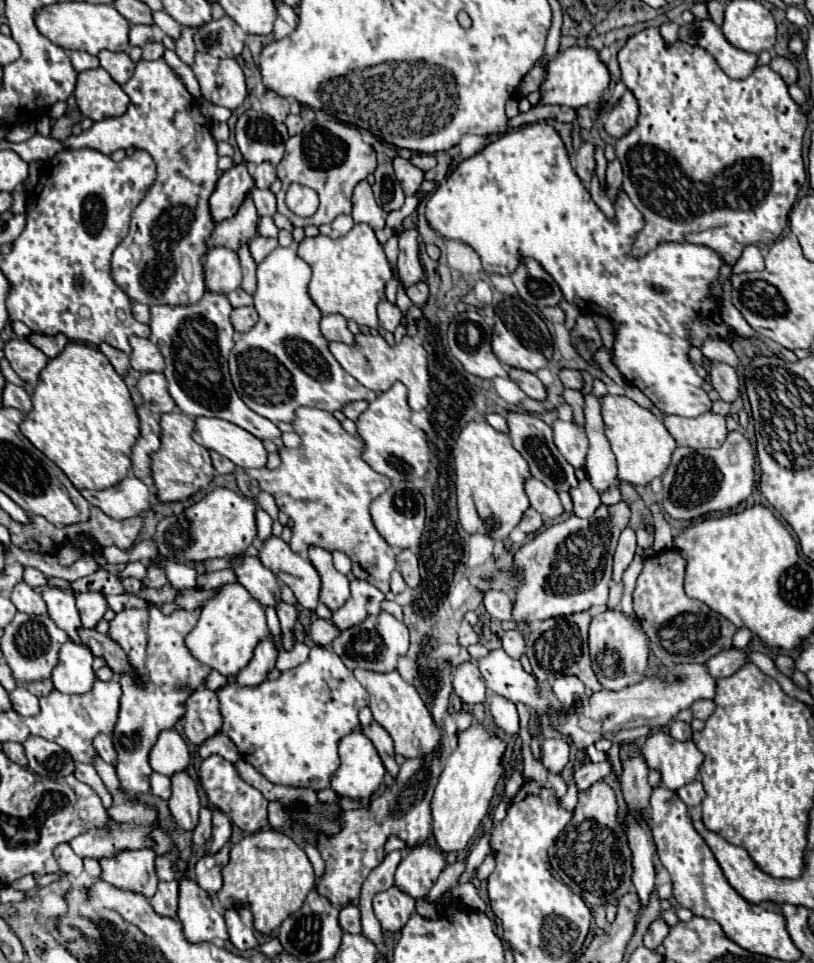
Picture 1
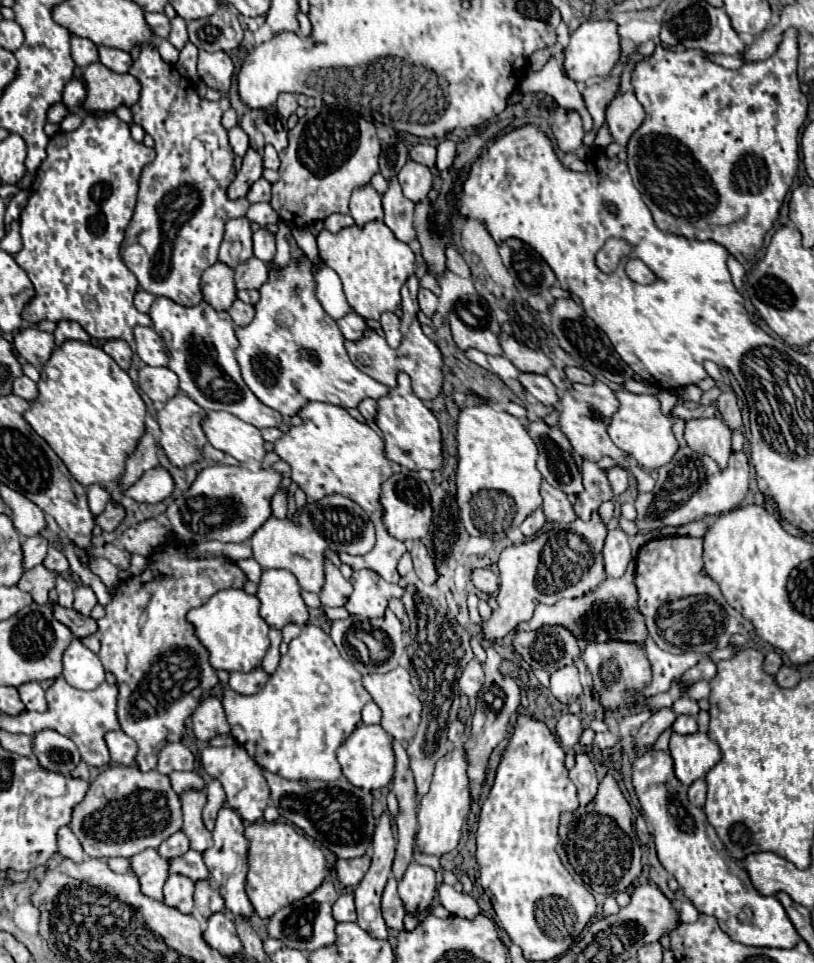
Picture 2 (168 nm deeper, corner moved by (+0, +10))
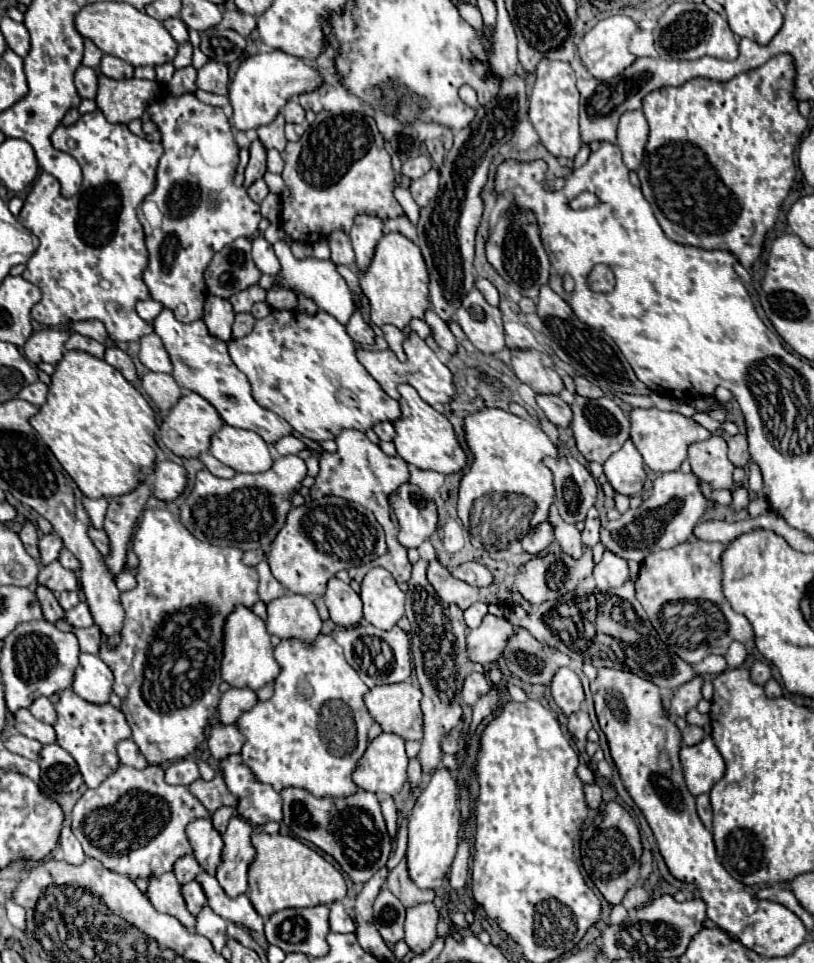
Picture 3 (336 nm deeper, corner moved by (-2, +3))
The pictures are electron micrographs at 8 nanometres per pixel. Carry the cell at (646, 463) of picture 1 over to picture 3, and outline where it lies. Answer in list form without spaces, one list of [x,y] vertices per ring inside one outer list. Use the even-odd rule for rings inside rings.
[[[633,408],[631,410],[631,430],[629,438],[643,456],[645,464],[653,472],[667,472],[667,470],[679,470],[681,462],[687,458],[687,448],[693,442],[707,440],[711,436],[709,430],[699,426],[693,418],[687,418],[677,412],[663,412],[659,408]]]

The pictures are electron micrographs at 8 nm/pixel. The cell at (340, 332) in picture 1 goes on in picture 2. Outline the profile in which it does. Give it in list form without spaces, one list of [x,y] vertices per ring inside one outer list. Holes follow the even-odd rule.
[[[355,311],[347,313],[345,317],[341,317],[341,319],[337,321],[337,325],[339,325],[339,329],[341,329],[343,337],[345,337],[345,339],[349,339],[349,341],[361,339],[361,337],[363,337],[363,331],[367,329],[365,319],[363,319],[361,315],[357,315]]]

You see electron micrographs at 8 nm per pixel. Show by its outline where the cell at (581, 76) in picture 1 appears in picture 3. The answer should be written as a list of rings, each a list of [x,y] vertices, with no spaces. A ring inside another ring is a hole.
[[[611,16],[611,18],[605,18],[601,22],[597,22],[585,36],[583,40],[579,42],[577,46],[577,52],[579,52],[579,58],[581,58],[581,64],[587,68],[587,72],[597,78],[597,80],[611,80],[615,76],[619,76],[629,64],[633,64],[635,56],[629,52],[629,36],[637,30],[637,22],[633,22],[631,18],[627,16]]]

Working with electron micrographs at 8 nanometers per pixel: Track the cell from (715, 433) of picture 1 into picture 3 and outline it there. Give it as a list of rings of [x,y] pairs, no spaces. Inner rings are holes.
[[[719,434],[703,442],[693,442],[689,446],[691,470],[707,482],[711,488],[731,488],[733,486],[733,464],[727,458],[727,442]]]

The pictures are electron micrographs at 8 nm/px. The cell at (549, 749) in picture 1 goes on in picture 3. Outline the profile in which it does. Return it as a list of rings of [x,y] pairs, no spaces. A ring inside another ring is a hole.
[[[579,710],[579,712],[571,714],[571,716],[569,716],[567,730],[569,730],[569,734],[571,734],[575,740],[585,740],[585,738],[587,738],[587,732],[591,730],[591,720],[589,720],[587,712]]]

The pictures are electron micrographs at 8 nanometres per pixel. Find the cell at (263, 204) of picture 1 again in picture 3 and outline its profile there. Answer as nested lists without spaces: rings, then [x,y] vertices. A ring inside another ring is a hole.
[[[257,180],[257,182],[253,182],[253,184],[247,188],[247,192],[249,192],[249,198],[251,198],[253,202],[261,204],[263,198],[269,194],[269,188],[267,188],[265,180]]]

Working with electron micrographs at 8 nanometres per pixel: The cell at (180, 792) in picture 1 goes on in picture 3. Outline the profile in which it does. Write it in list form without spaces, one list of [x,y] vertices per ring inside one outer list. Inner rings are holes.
[[[197,818],[189,822],[187,836],[193,846],[193,856],[203,870],[215,874],[215,866],[219,864],[219,854],[223,848],[221,834],[213,828],[209,818]]]

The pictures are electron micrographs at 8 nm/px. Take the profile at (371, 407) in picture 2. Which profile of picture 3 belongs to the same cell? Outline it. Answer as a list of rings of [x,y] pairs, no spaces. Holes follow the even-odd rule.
[[[379,422],[379,424],[373,426],[373,430],[379,436],[379,440],[393,440],[393,436],[395,436],[395,430],[393,430],[391,422]]]

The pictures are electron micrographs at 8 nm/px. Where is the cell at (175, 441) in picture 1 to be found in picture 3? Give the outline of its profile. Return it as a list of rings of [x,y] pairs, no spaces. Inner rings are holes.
[[[191,392],[179,398],[179,402],[169,410],[167,418],[161,424],[161,440],[163,444],[179,458],[197,458],[199,454],[209,450],[209,438],[223,426],[225,422],[219,418],[217,410],[203,400],[199,394]]]

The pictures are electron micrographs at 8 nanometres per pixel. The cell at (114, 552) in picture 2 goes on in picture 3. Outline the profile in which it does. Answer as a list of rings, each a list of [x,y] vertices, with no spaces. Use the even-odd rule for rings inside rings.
[[[91,526],[91,528],[89,528],[89,538],[93,540],[95,548],[97,548],[103,556],[111,554],[111,544],[109,544],[109,538],[107,538],[105,530],[95,530],[95,528]]]

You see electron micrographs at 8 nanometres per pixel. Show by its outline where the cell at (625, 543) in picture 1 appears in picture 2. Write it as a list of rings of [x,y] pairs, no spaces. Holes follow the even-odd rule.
[[[613,529],[605,537],[603,545],[603,567],[607,577],[621,577],[633,559],[629,535],[621,529]]]

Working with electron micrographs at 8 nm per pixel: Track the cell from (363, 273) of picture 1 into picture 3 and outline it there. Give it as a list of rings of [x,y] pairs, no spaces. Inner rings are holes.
[[[397,232],[385,234],[379,240],[367,270],[357,270],[357,276],[361,290],[369,300],[369,316],[373,324],[393,324],[397,328],[403,328],[411,322],[411,318],[423,318],[423,312],[429,306],[429,274],[419,248],[405,236]]]

